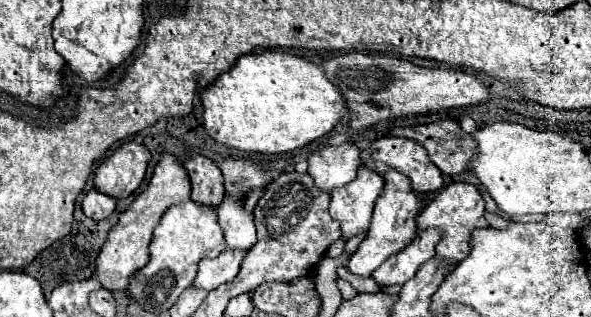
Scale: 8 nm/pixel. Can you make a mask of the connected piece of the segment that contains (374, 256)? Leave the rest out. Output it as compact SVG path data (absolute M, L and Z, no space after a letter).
M387 168L383 178L385 178L385 190L383 190L383 196L379 196L379 200L375 202L375 212L373 212L373 220L371 220L367 238L359 244L357 252L349 258L349 264L347 264L349 272L363 276L363 278L371 276L375 268L379 268L389 256L393 256L393 254L401 252L405 246L409 246L417 236L415 212L419 212L419 208L421 208L419 196L411 190L407 180L403 180L403 176L399 176L399 172L391 172L391 168Z

